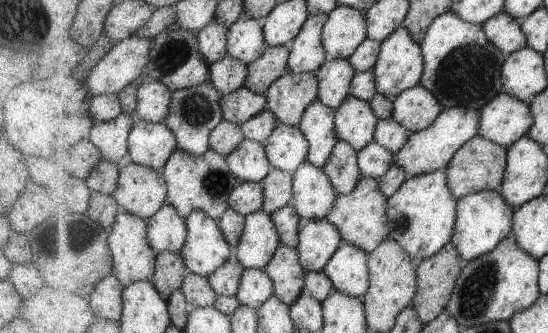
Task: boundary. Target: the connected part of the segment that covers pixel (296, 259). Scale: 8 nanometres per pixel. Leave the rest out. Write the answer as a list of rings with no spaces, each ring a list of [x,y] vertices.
[[[281,245],[265,269],[270,273],[275,284],[275,294],[286,304],[292,306],[305,290],[307,270],[302,264],[297,248]]]

